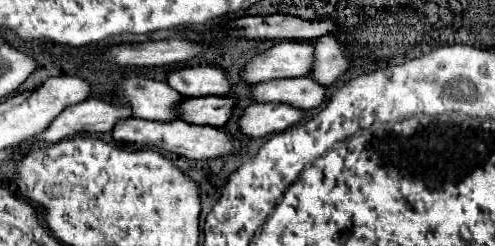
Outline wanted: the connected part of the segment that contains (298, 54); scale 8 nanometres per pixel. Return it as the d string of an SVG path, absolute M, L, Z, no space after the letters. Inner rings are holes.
M279 42L265 52L253 56L241 70L241 80L247 84L307 76L313 62L313 46L303 42Z

